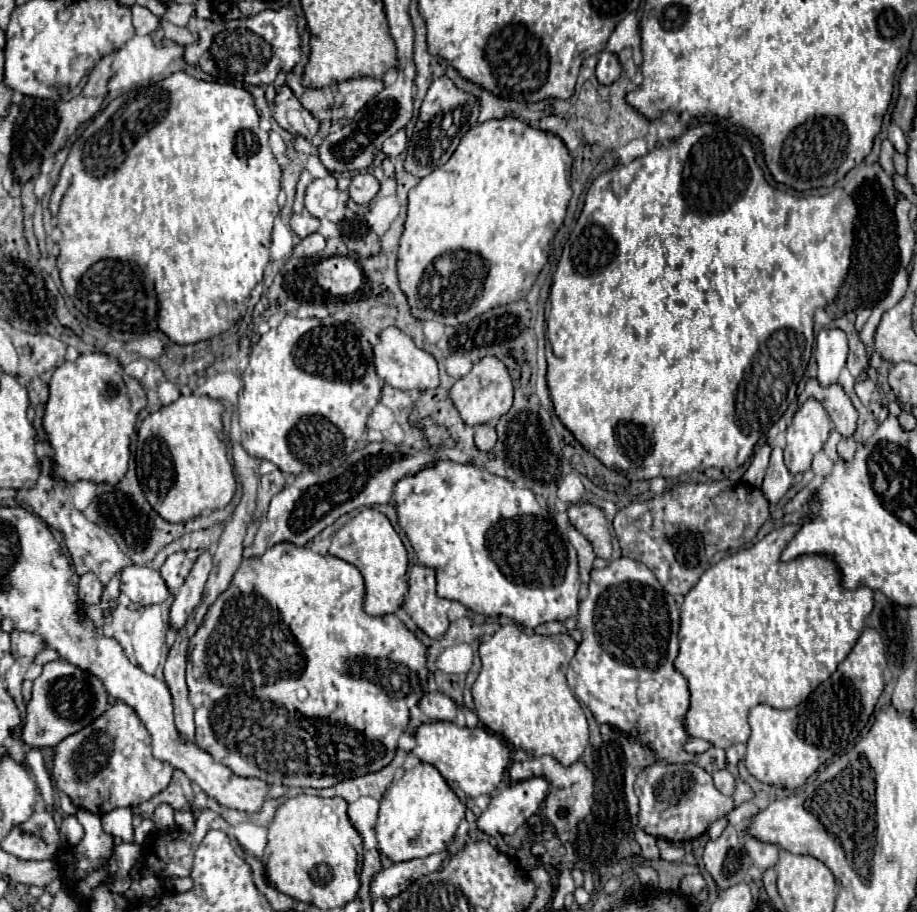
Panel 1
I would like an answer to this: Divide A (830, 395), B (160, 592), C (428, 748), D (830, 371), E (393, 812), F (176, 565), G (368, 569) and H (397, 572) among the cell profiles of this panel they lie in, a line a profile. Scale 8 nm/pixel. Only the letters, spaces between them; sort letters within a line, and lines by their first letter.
A
B
C
D
E
F
G H

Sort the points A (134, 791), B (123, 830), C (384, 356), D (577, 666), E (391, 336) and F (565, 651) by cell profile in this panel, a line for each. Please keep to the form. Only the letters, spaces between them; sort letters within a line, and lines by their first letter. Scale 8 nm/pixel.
A
B
C E
D
F

